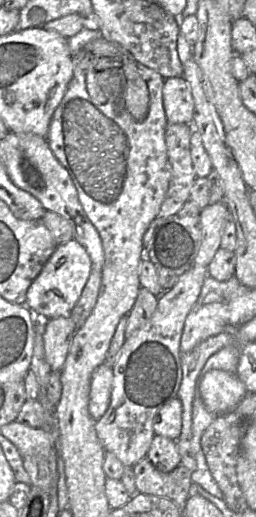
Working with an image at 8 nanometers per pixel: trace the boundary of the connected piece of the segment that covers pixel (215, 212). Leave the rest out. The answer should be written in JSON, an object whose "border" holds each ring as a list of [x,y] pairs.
{"border":[[[223,201],[209,204],[201,210],[201,243],[194,259],[194,265],[208,268],[220,248],[221,236],[229,210]]]}

